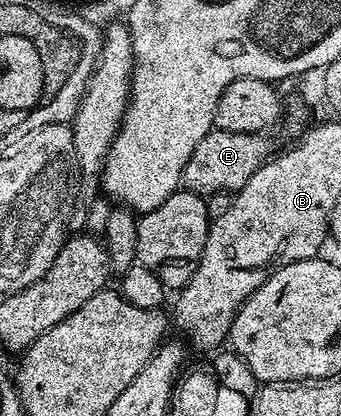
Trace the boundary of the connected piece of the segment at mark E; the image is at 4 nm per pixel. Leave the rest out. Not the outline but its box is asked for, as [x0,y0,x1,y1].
[182,129,268,196]

